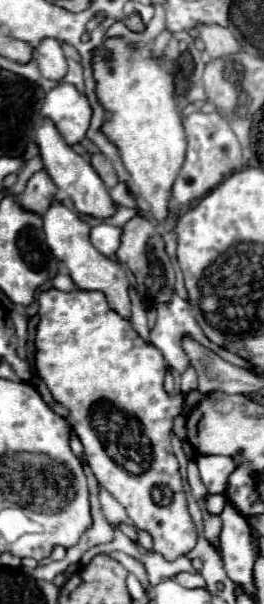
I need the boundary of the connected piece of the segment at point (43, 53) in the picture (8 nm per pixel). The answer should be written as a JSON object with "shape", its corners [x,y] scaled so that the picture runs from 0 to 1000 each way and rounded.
{"shape":[[[167,63],[129,83],[129,99],[152,113],[152,123],[182,132],[227,136],[250,123],[250,96],[235,76],[205,63]]]}

